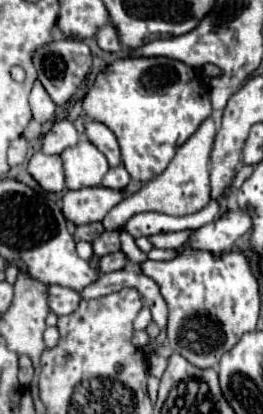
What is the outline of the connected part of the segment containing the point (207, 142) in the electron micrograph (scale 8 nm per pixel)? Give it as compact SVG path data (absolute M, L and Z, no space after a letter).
M206 117L196 133L178 147L176 157L164 169L162 175L142 185L134 195L124 199L122 203L114 206L102 220L105 230L119 230L136 213L142 211L158 211L166 215L192 215L204 209L210 201L210 151L216 137L216 121L214 117Z

